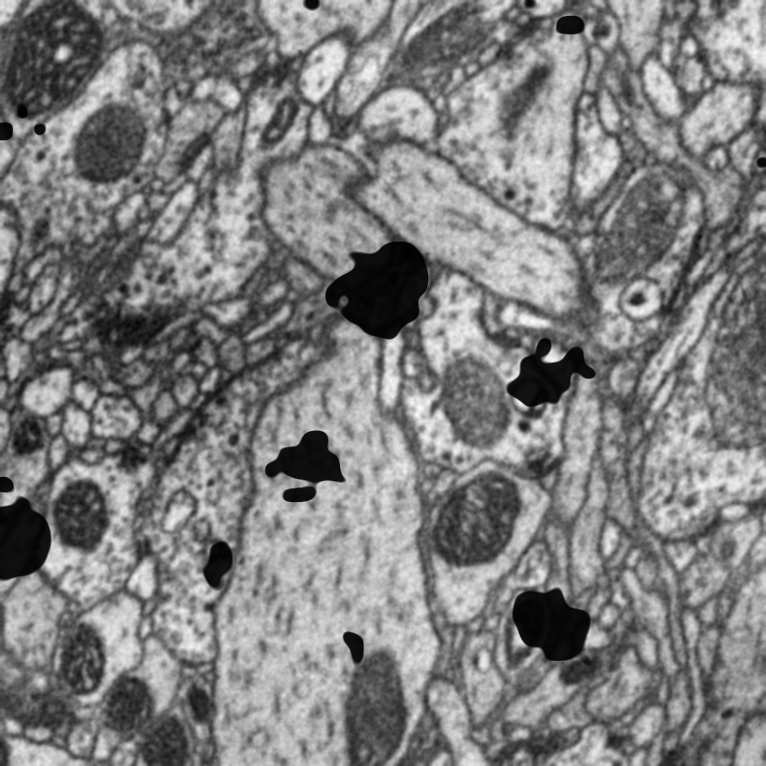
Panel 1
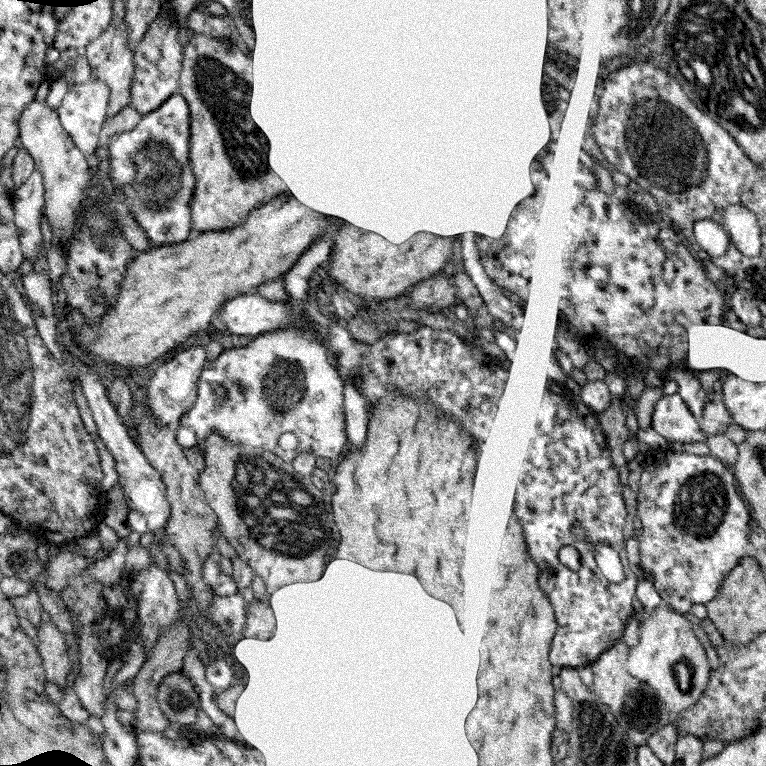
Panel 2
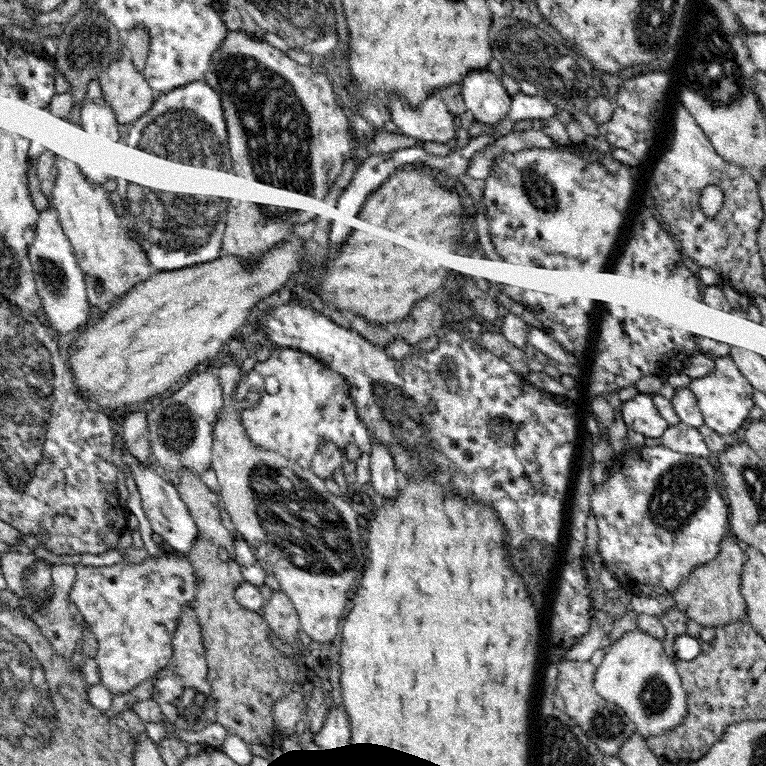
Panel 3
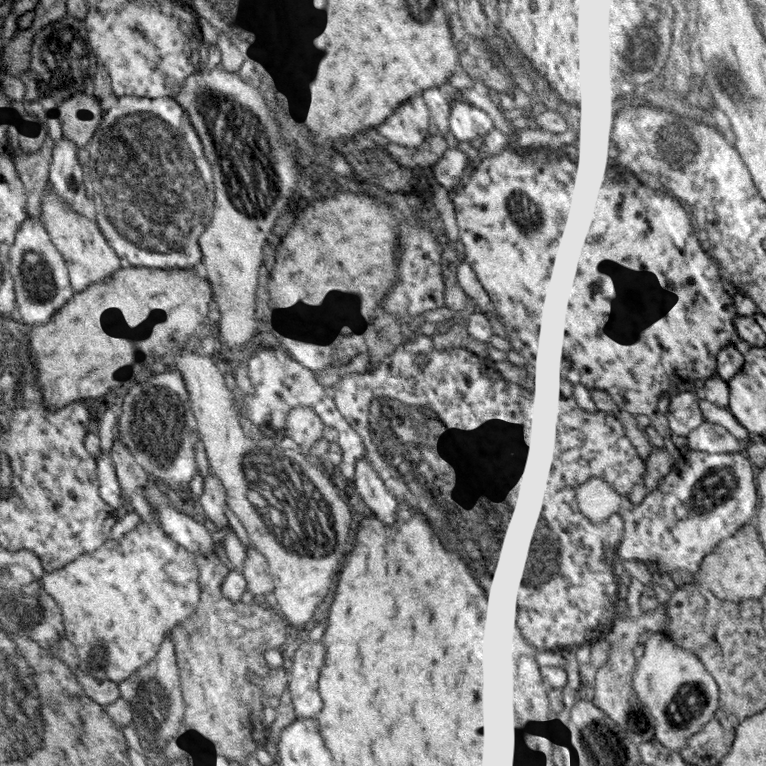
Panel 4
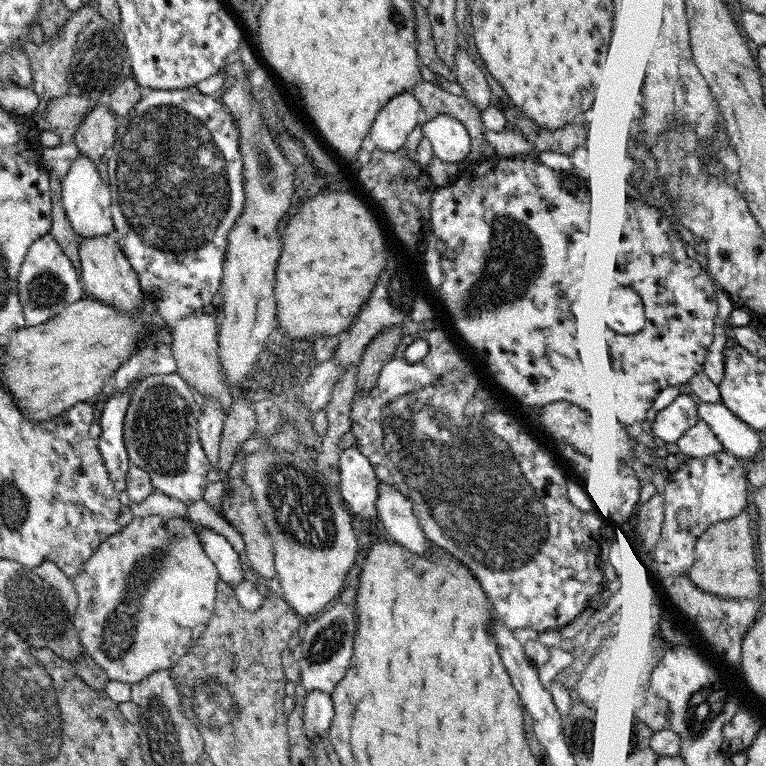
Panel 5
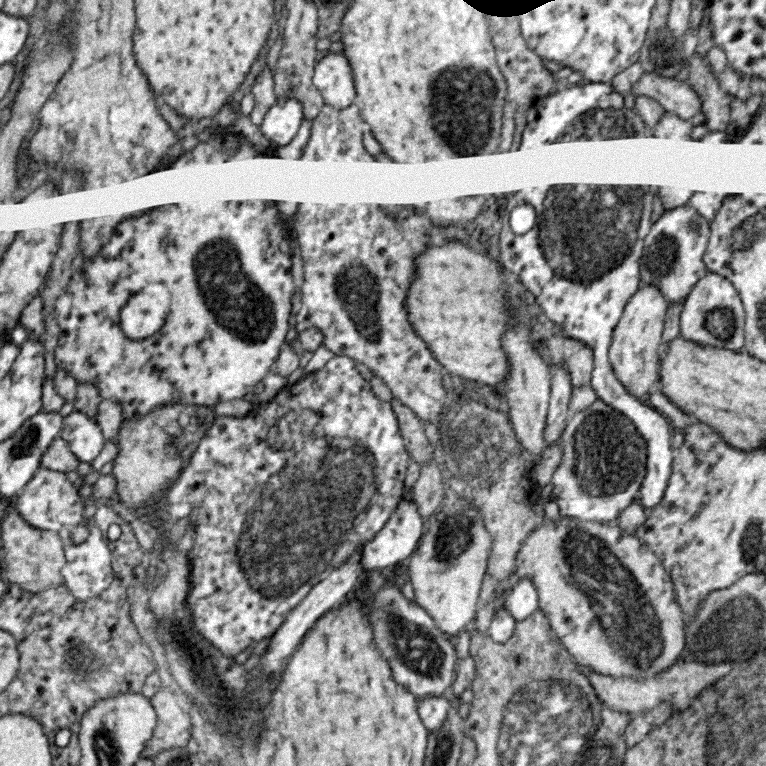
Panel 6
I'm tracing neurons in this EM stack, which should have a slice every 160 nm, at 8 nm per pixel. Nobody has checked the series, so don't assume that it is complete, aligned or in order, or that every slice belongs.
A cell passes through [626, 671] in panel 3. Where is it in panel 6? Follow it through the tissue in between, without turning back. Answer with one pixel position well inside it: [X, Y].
[112, 735]

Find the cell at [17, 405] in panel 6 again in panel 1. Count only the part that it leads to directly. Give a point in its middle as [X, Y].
[46, 395]

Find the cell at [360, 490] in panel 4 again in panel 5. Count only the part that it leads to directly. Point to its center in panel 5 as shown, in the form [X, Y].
[396, 521]

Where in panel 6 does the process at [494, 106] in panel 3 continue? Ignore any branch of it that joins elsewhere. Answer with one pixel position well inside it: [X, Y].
[283, 121]

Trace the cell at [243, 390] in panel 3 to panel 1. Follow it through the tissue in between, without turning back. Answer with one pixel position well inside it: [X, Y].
[469, 417]

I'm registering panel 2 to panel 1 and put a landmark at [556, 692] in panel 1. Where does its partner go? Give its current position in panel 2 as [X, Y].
[191, 689]

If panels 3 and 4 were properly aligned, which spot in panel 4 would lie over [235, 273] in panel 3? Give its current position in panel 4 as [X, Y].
[211, 267]

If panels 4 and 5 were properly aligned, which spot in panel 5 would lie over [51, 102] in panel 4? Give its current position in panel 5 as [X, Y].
[81, 95]

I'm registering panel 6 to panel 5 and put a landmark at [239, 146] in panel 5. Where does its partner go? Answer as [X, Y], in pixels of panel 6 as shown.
[524, 142]

